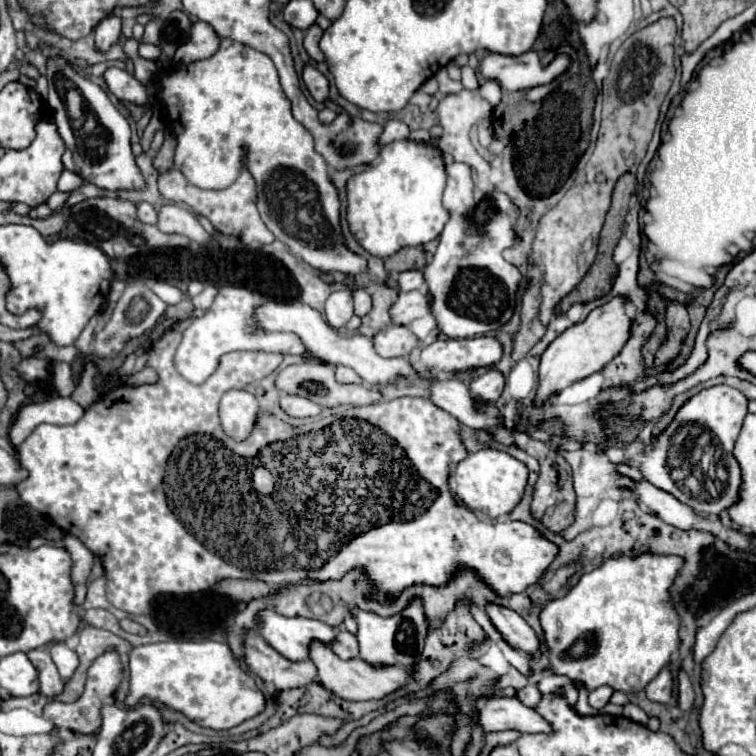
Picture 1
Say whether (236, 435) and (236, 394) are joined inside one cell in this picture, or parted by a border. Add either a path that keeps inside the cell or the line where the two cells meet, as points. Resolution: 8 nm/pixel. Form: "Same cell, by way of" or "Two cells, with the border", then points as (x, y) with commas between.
Same cell, by way of (237, 415)

